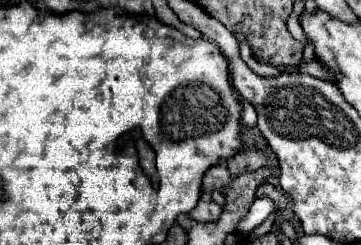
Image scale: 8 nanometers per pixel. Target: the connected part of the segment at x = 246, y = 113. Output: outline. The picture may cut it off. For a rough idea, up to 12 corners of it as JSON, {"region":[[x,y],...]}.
{"region":[[247,101],[241,103],[241,123],[253,127],[257,123],[255,109]]}

